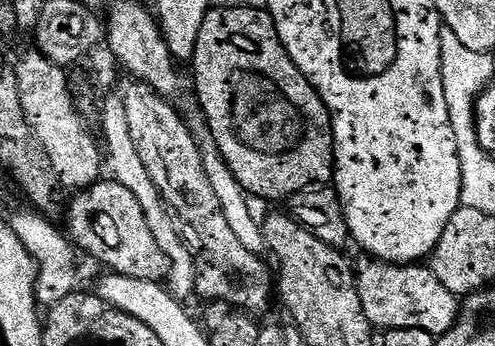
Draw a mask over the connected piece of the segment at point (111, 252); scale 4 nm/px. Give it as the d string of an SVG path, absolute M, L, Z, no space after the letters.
M98 181L74 195L77 196L69 207L67 235L82 252L85 250L91 258L98 259L114 275L152 283L168 276L169 258L159 249L159 241L151 234L151 225L147 225L139 201L135 201L129 189L112 181Z

